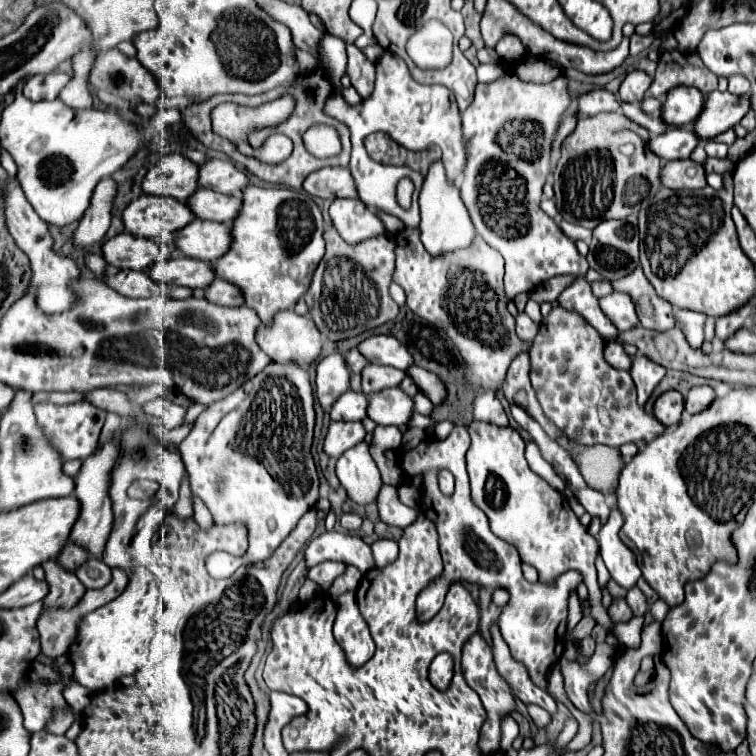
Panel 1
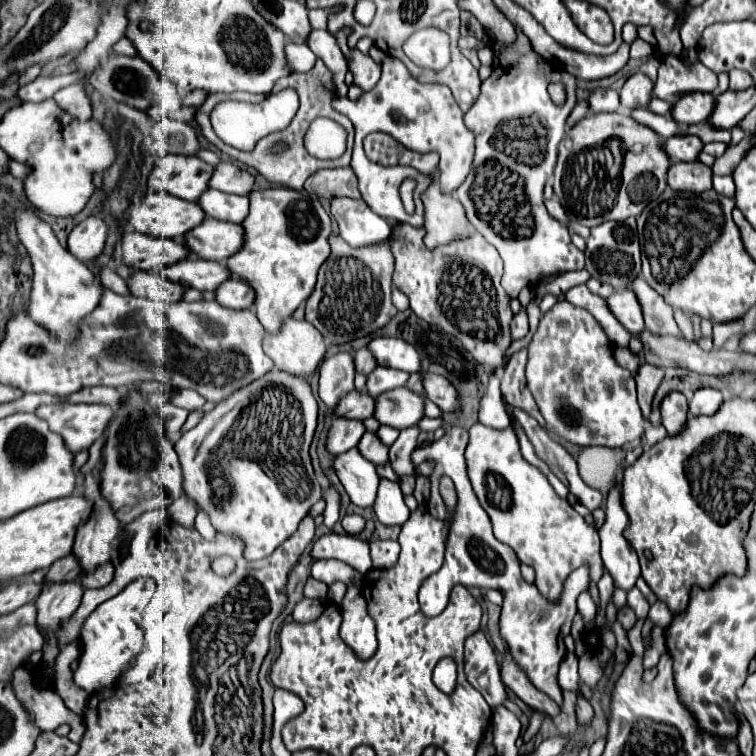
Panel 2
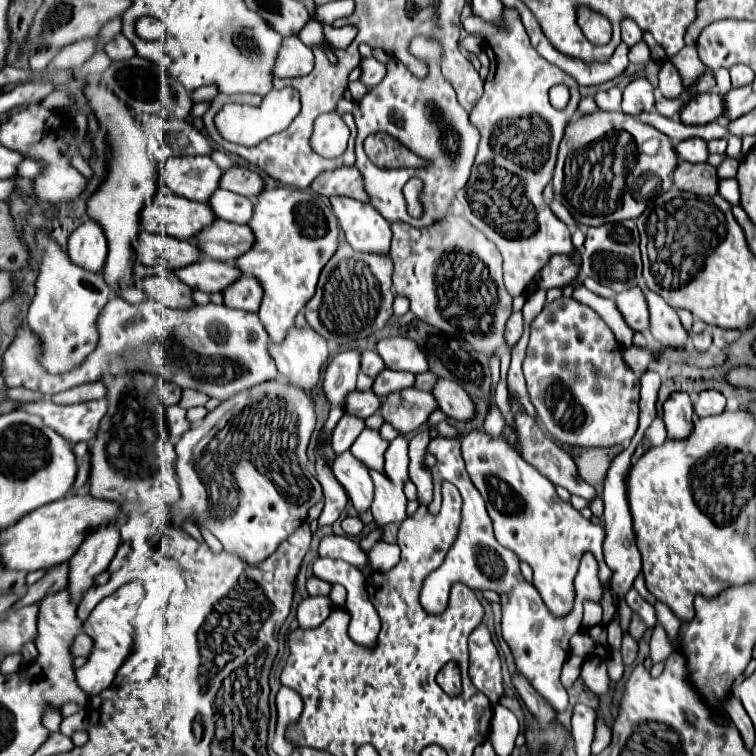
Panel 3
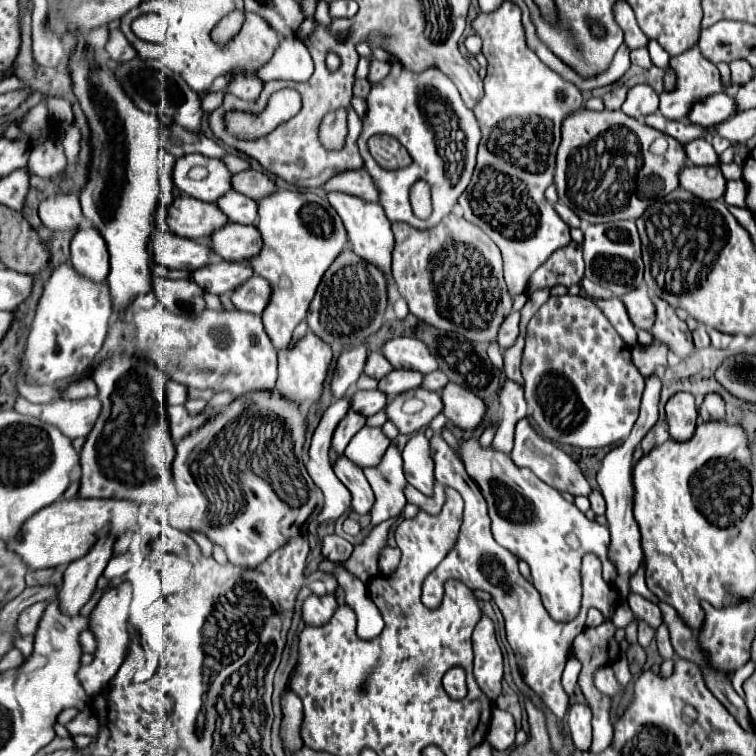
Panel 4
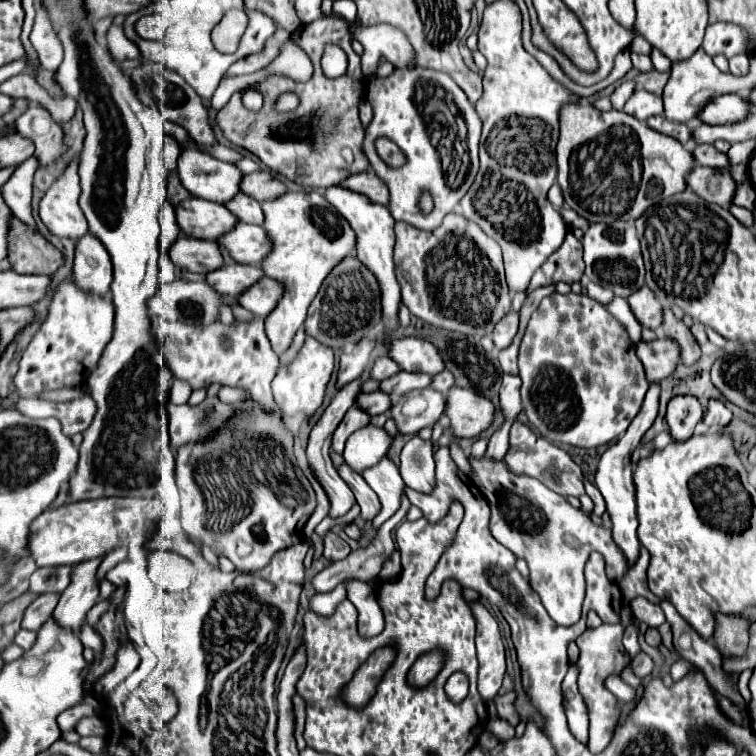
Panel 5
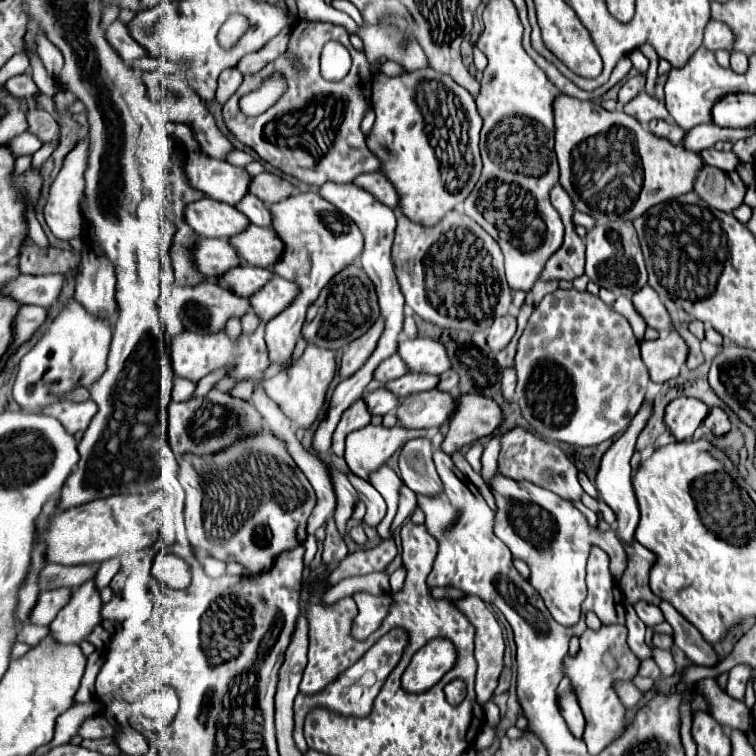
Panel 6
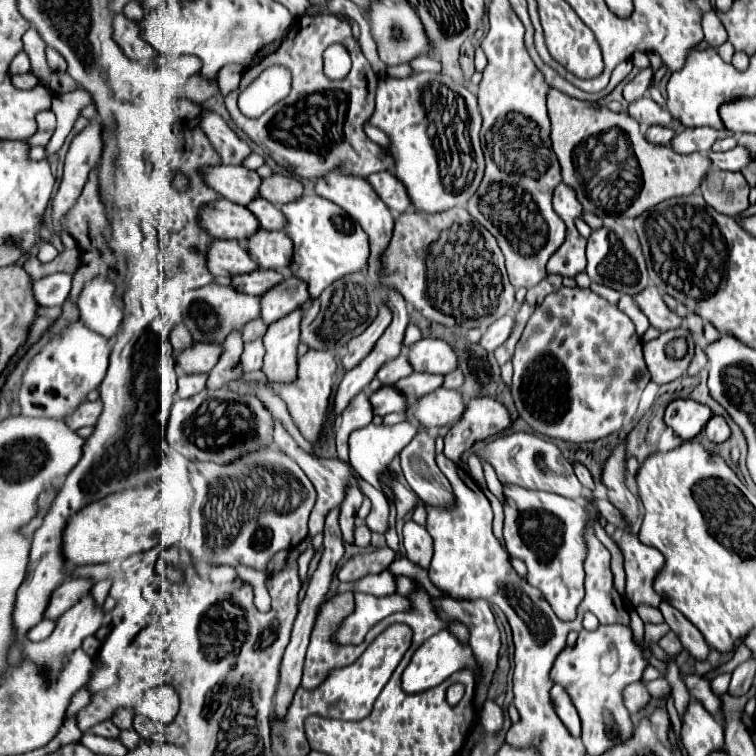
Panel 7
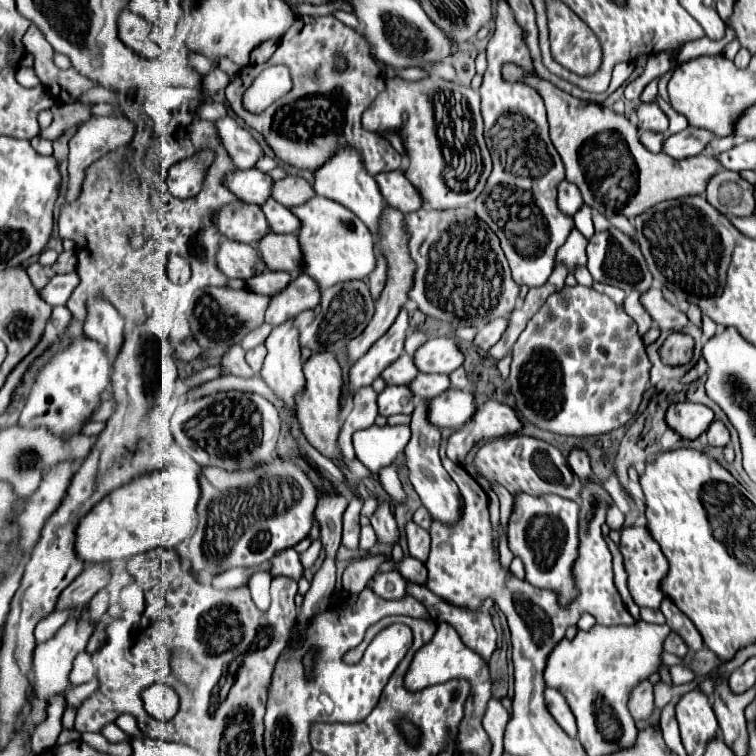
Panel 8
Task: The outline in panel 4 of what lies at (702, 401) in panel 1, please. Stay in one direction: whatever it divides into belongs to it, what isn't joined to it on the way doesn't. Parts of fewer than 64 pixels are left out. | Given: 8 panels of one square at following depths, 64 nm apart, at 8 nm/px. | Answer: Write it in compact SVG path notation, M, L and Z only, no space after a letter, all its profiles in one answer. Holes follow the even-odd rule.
M706 394L704 402L698 406L698 416L700 420L722 420L726 414L724 400L718 394Z

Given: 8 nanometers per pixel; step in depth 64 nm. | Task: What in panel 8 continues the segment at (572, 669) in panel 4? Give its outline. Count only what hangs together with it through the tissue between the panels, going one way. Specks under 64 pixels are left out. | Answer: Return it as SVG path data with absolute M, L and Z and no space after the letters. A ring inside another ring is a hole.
M546 688L546 704L550 714L556 718L556 722L562 726L562 730L570 736L576 738L576 718L566 702L566 698L556 690L556 688Z

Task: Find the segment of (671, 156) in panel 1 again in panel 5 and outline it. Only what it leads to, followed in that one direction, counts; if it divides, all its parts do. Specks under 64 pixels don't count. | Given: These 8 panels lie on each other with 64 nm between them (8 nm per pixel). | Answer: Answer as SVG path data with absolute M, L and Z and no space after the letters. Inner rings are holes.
M696 144L694 150L694 162L700 166L710 166L710 168L728 168L728 158L726 154L718 152L712 144Z

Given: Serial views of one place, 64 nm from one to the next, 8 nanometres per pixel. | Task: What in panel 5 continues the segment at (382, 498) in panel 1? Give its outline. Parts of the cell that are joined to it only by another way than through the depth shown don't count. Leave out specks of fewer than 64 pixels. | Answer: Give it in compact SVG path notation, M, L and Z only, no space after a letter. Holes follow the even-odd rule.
M384 456L374 468L364 470L362 476L370 484L370 488L378 494L378 500L382 504L380 512L372 520L372 526L378 528L400 508L400 500L406 484L398 472L398 466L388 456Z

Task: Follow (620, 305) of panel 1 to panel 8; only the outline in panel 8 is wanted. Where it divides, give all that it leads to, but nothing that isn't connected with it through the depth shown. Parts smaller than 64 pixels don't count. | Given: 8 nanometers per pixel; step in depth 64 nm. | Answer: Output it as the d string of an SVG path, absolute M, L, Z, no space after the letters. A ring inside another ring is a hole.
M650 288L646 294L642 294L640 302L660 330L680 332L688 324L686 314L676 310L672 304L668 304L658 288Z

